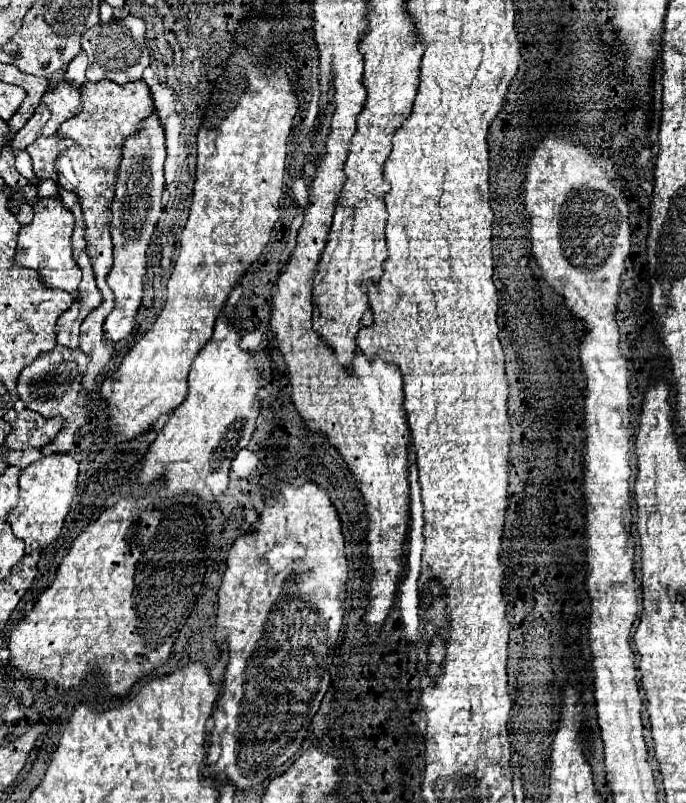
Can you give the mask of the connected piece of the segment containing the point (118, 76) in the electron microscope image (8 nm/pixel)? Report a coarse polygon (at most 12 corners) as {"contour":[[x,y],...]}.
{"contour":[[119,22],[93,26],[81,48],[87,80],[125,84],[149,66],[149,48]]}

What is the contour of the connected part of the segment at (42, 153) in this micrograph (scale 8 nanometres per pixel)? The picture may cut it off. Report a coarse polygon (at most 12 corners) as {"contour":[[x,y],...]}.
{"contour":[[61,134],[37,138],[27,146],[39,180],[57,182],[53,162],[73,144]]}

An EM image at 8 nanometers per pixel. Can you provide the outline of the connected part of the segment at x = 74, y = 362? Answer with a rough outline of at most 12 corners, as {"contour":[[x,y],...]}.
{"contour":[[57,344],[23,368],[19,398],[45,418],[85,408],[91,358]]}

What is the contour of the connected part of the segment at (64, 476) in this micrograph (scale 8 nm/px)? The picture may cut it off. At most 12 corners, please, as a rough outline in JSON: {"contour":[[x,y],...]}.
{"contour":[[71,456],[21,470],[7,522],[25,554],[63,528],[77,488]]}

